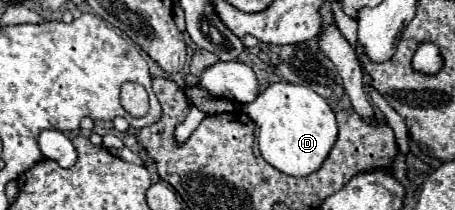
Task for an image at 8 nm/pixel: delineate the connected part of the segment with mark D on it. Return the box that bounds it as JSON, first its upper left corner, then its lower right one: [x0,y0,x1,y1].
[242,81,338,177]

